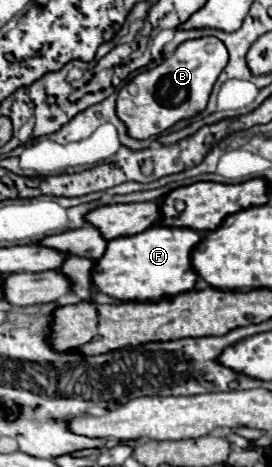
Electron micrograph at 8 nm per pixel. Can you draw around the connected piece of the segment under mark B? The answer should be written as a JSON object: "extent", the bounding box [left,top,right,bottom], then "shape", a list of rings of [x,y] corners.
{"extent":[116,37,228,139],"shape":[[[200,37],[178,45],[158,67],[138,73],[130,79],[116,99],[116,115],[126,125],[128,135],[134,139],[148,139],[164,135],[172,125],[182,119],[192,119],[206,109],[210,91],[228,63],[228,51],[216,37]]]}

